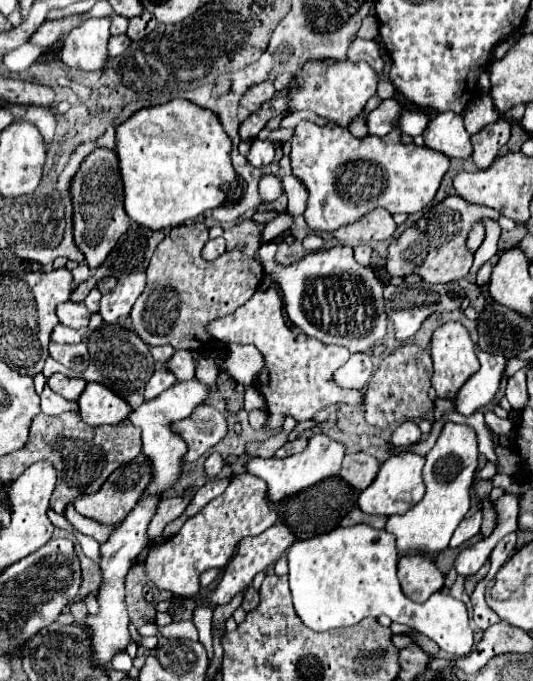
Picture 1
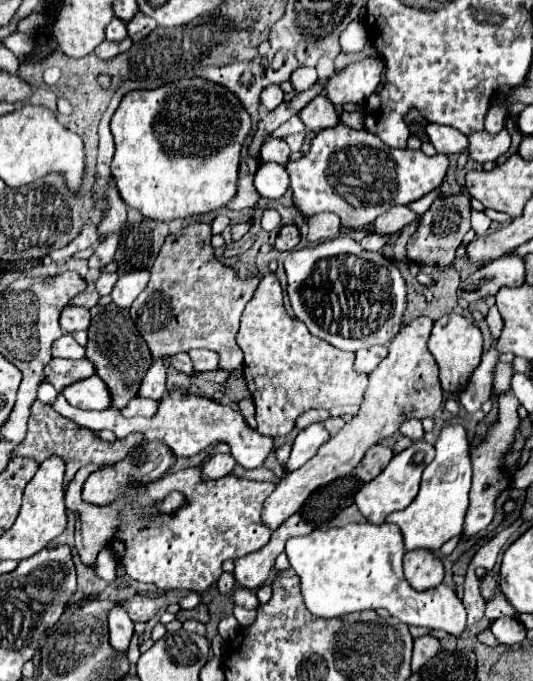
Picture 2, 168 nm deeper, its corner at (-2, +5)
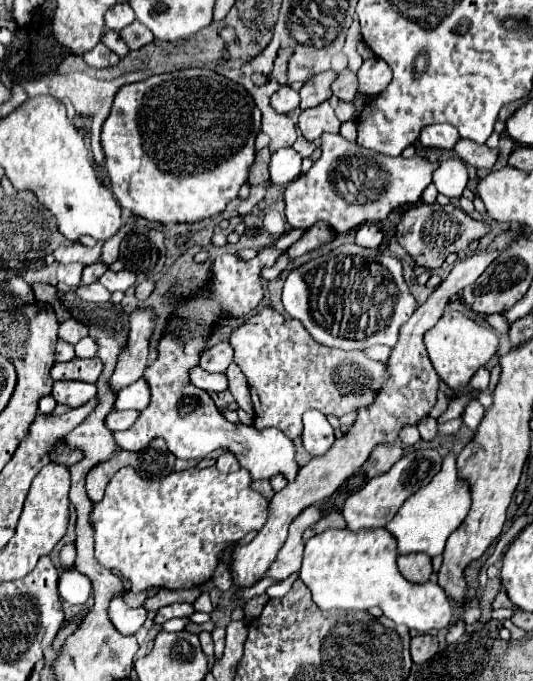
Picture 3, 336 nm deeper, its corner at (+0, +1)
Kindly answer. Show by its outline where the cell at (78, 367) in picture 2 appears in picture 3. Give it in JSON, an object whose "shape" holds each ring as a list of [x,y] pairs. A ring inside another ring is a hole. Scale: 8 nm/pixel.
{"shape":[[[73,358],[65,364],[55,364],[51,368],[51,378],[57,380],[81,380],[81,382],[97,382],[99,374],[103,370],[103,364],[99,358]]]}

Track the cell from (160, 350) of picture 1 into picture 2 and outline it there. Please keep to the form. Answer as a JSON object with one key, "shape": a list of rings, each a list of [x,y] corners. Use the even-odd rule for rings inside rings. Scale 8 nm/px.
{"shape":[[[175,354],[175,356],[169,356],[167,358],[169,360],[169,364],[173,366],[173,368],[177,368],[179,372],[185,372],[185,374],[193,374],[195,370],[193,370],[193,362],[191,362],[191,358],[189,358],[189,354]]]}

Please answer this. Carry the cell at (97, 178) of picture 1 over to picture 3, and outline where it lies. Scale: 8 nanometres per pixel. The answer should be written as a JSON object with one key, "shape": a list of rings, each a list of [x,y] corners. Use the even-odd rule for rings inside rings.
{"shape":[[[95,262],[95,264],[87,264],[85,268],[83,268],[83,284],[93,284],[93,282],[97,282],[105,272],[107,272],[107,264],[105,262]]]}

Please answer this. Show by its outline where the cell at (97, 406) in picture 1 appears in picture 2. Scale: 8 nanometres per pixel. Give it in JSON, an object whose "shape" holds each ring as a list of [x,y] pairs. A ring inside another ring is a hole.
{"shape":[[[97,374],[67,386],[67,390],[63,390],[63,396],[67,398],[69,404],[73,404],[81,410],[105,410],[105,408],[109,408],[109,390]]]}

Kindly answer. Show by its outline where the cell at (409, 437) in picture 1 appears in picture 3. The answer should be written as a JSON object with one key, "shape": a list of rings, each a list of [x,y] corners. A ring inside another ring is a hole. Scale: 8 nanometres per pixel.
{"shape":[[[405,426],[405,428],[401,430],[401,434],[399,434],[399,440],[401,440],[405,446],[413,446],[413,444],[417,444],[417,442],[421,440],[417,426]]]}

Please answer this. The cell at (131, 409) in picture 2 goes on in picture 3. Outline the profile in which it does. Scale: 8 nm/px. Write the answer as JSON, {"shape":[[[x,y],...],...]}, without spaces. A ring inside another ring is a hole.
{"shape":[[[111,410],[111,414],[105,418],[105,424],[111,432],[127,430],[139,418],[139,414],[139,410]]]}

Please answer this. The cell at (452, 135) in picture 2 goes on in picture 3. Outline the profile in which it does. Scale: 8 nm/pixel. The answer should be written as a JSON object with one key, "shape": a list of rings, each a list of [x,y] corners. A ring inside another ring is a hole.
{"shape":[[[431,124],[421,130],[419,142],[427,148],[439,148],[439,150],[453,150],[455,142],[459,140],[457,128],[451,124]]]}

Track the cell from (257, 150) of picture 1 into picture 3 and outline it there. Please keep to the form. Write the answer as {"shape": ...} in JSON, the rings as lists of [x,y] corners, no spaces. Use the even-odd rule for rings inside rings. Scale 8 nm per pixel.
{"shape":[[[281,148],[271,154],[269,174],[273,184],[289,184],[301,174],[301,154],[293,148]]]}

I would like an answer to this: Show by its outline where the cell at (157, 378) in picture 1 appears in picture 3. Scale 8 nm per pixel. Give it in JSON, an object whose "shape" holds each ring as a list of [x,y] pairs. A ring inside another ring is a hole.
{"shape":[[[139,378],[137,382],[129,384],[127,388],[123,388],[117,394],[117,402],[115,408],[117,410],[127,410],[127,408],[135,408],[135,410],[145,410],[145,406],[149,406],[149,386],[143,378]]]}

